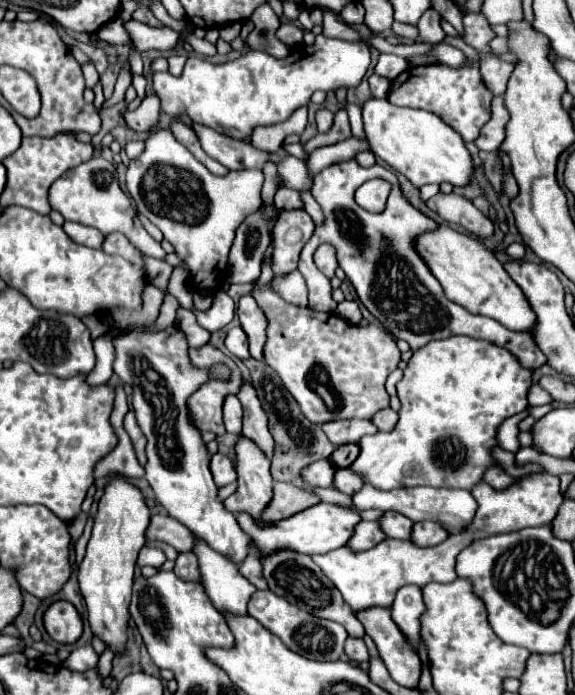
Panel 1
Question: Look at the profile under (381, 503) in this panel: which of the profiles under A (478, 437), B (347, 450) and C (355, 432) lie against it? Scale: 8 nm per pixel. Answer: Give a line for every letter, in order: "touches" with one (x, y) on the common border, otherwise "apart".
A: touches (417, 486)
B: apart
C: apart

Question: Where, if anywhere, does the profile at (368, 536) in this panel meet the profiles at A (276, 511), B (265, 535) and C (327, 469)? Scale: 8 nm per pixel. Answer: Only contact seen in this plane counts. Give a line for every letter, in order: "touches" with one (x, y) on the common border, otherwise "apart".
A: apart
B: touches (353, 532)
C: apart

